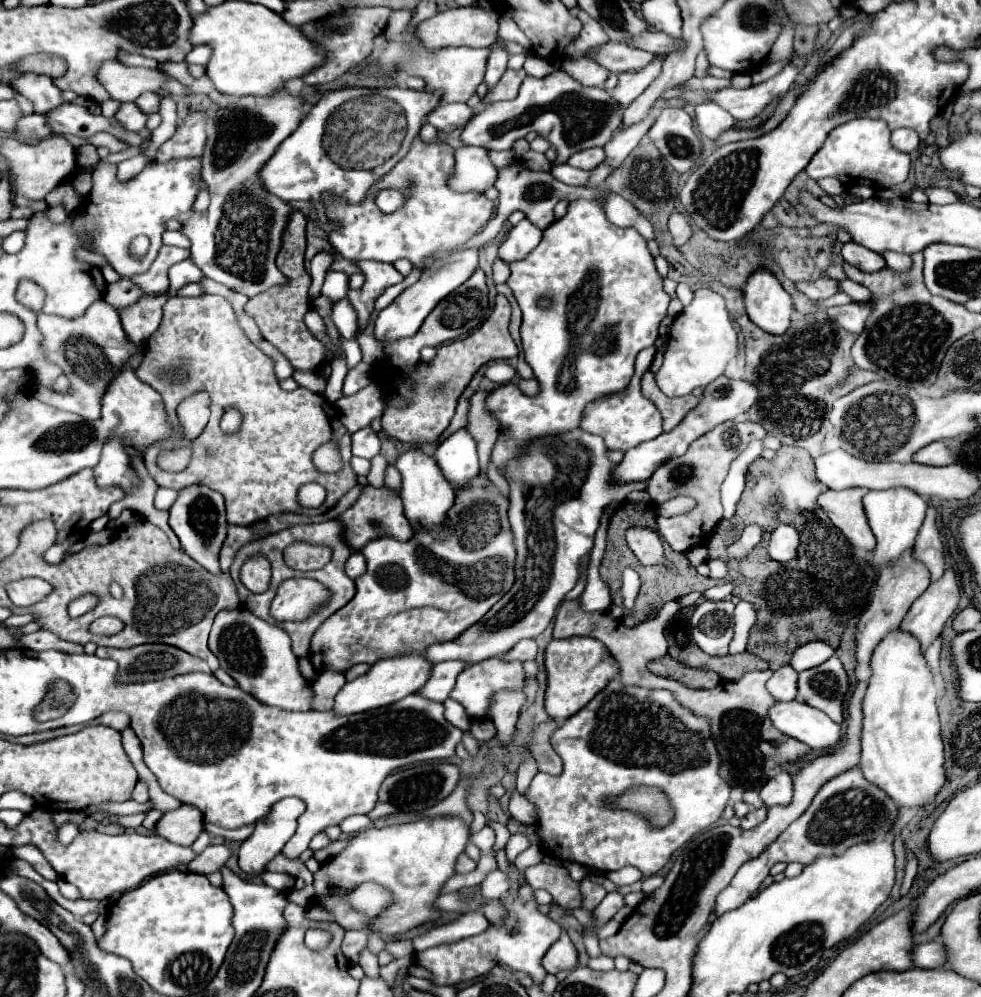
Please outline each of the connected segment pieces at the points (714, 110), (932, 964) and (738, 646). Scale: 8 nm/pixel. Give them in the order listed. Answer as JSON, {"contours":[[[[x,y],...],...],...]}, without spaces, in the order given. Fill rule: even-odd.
{"contours":[[[[714,102],[708,104],[700,104],[696,106],[696,114],[698,114],[698,130],[700,134],[708,136],[708,138],[720,138],[720,134],[724,134],[726,130],[736,126],[736,120],[732,118],[732,114],[724,108],[720,108]]],[[[938,940],[916,942],[912,948],[912,962],[916,968],[942,968],[946,964],[942,944]]],[[[738,602],[734,608],[734,638],[730,642],[730,654],[740,654],[746,650],[748,632],[756,624],[756,612],[750,602]]]]}

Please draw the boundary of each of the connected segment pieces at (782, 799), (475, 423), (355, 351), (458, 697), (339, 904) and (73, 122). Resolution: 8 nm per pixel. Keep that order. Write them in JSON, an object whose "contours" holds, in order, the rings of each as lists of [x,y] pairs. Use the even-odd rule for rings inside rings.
{"contours":[[[[778,774],[770,778],[762,790],[760,798],[766,802],[766,806],[776,806],[776,804],[788,804],[792,798],[792,780],[790,774]]],[[[476,392],[470,398],[470,410],[468,410],[468,422],[466,430],[474,436],[474,442],[478,444],[478,456],[480,456],[480,474],[486,476],[488,472],[488,460],[490,460],[490,450],[492,444],[498,436],[498,424],[488,416],[484,410],[484,392]]],[[[341,337],[342,349],[346,357],[347,367],[351,369],[362,360],[362,353],[356,340],[344,340]]],[[[488,658],[464,668],[458,674],[450,698],[460,702],[470,718],[484,718],[490,696],[504,688],[520,688],[522,674],[520,662],[500,662],[498,658]]],[[[456,818],[418,820],[390,826],[390,828],[382,828],[382,830],[370,826],[362,832],[358,832],[342,852],[328,862],[324,862],[320,866],[320,870],[314,874],[314,902],[320,908],[332,912],[334,920],[344,930],[366,930],[366,932],[376,932],[376,934],[384,934],[384,936],[398,936],[398,934],[404,934],[404,932],[408,932],[416,926],[422,926],[426,922],[434,922],[440,918],[440,910],[436,908],[436,898],[440,896],[446,880],[456,874],[454,866],[456,866],[458,856],[464,852],[468,838],[470,838],[468,826],[464,822],[456,822]],[[364,882],[380,884],[386,890],[390,890],[390,894],[392,894],[392,902],[376,918],[370,918],[362,912],[352,910],[348,900],[346,900],[350,896],[350,892],[354,892]]],[[[60,104],[60,108],[52,108],[44,116],[54,134],[74,134],[74,136],[86,138],[86,136],[92,136],[94,132],[106,130],[116,138],[134,146],[140,146],[146,140],[140,134],[120,128],[120,124],[116,124],[114,118],[92,116],[84,106],[78,106],[78,104]]]]}

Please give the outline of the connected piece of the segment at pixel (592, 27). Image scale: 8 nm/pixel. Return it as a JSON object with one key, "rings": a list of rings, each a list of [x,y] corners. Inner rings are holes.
{"rings":[[[580,10],[578,18],[582,20],[583,28],[579,36],[572,41],[572,44],[566,46],[564,50],[564,58],[580,58],[584,56],[584,52],[592,46],[598,46],[602,42],[606,42],[606,33],[600,24],[596,24],[594,18],[590,18],[584,10]]]}

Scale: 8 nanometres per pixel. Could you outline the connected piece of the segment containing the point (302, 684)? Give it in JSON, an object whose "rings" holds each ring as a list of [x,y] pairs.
{"rings":[[[246,608],[222,610],[214,618],[208,646],[220,660],[220,668],[262,704],[276,706],[284,712],[312,710],[312,688],[300,676],[298,660],[290,650],[290,636],[280,626],[268,624]]]}

